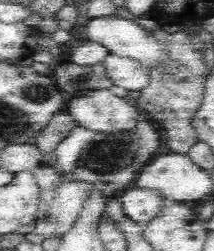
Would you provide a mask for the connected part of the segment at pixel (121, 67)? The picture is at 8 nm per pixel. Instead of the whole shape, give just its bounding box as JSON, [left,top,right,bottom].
[102,52,148,91]

